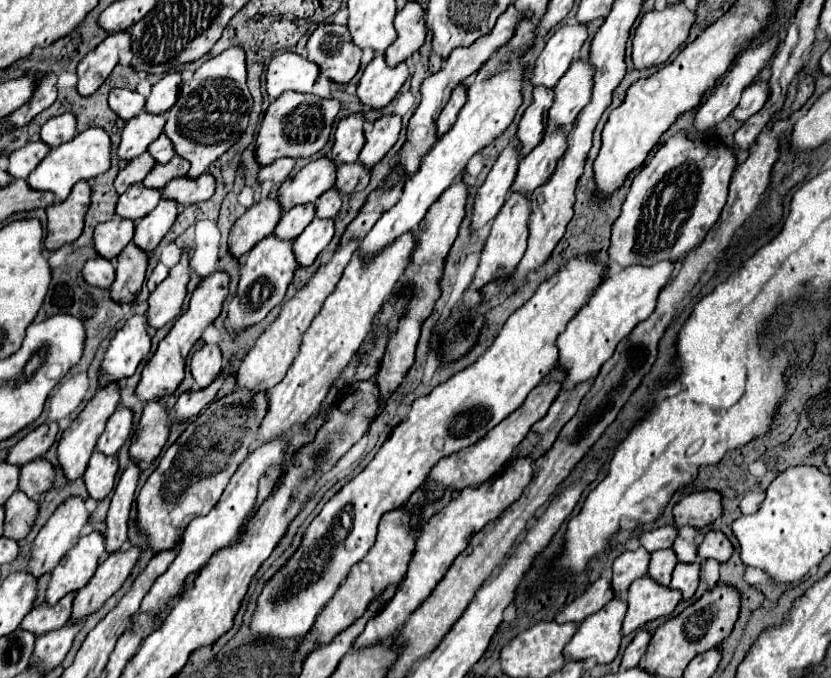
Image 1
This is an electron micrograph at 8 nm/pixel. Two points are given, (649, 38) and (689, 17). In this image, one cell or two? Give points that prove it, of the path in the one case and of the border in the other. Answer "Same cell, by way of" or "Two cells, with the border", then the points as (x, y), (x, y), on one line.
Same cell, by way of (668, 28)

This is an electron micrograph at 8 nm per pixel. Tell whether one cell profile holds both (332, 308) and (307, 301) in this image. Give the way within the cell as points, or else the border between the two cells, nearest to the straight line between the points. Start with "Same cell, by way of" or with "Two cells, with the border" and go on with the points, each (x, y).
Two cells, with the border (301, 341), (305, 330), (311, 325), (315, 316), (323, 307), (323, 302), (325, 302), (327, 296), (330, 296), (331, 292), (335, 291), (345, 271)

